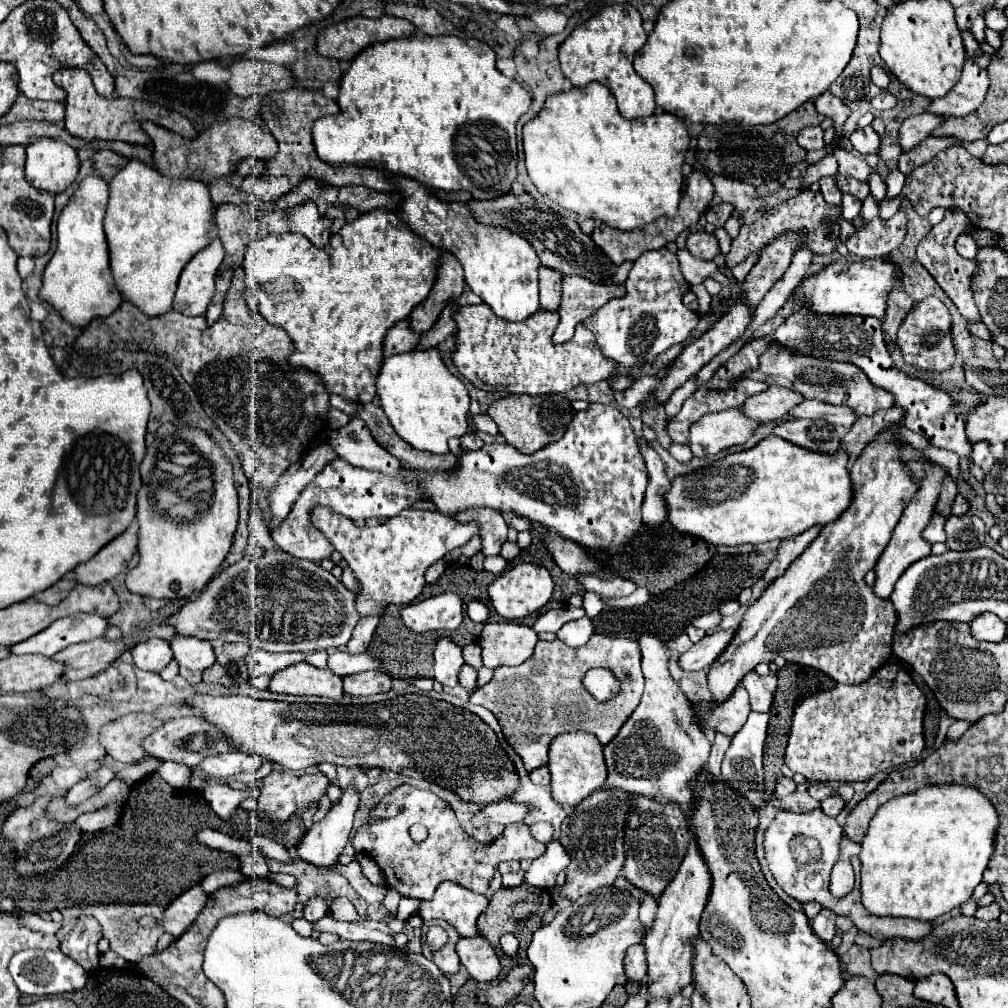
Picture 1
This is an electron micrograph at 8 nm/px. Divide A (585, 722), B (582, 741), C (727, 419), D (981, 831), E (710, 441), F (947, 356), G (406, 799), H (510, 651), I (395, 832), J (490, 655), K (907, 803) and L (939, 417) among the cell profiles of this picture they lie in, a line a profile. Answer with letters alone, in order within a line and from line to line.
A
B
C E
D K
F
G I
H J
L

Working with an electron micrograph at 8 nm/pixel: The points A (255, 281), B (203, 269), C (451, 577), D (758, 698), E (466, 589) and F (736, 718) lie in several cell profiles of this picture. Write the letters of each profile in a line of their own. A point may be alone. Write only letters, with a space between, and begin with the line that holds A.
A
B
C E
D
F

